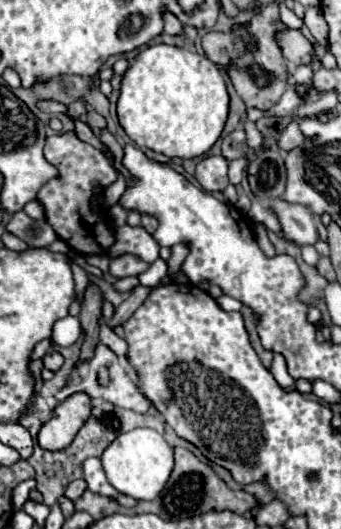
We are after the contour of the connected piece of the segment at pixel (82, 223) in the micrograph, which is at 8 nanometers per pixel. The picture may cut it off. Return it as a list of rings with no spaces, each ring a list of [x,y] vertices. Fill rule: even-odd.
[[[59,133],[47,137],[45,159],[59,169],[59,177],[51,179],[39,191],[39,201],[45,207],[47,223],[55,233],[77,253],[93,255],[105,253],[113,245],[113,229],[105,213],[91,211],[89,201],[97,189],[105,189],[115,181],[115,171],[107,157],[89,143],[83,143],[75,133]]]

